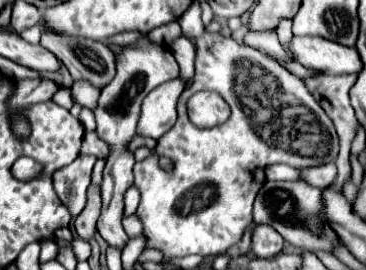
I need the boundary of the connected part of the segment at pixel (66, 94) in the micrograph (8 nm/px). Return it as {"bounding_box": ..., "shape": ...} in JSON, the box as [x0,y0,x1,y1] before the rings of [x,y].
{"bounding_box":[51,88,73,110],"shape":[[[59,88],[57,94],[55,94],[51,100],[53,100],[55,104],[67,108],[67,110],[71,110],[71,106],[73,106],[73,96],[71,96],[71,92],[69,92],[67,88]]]}

